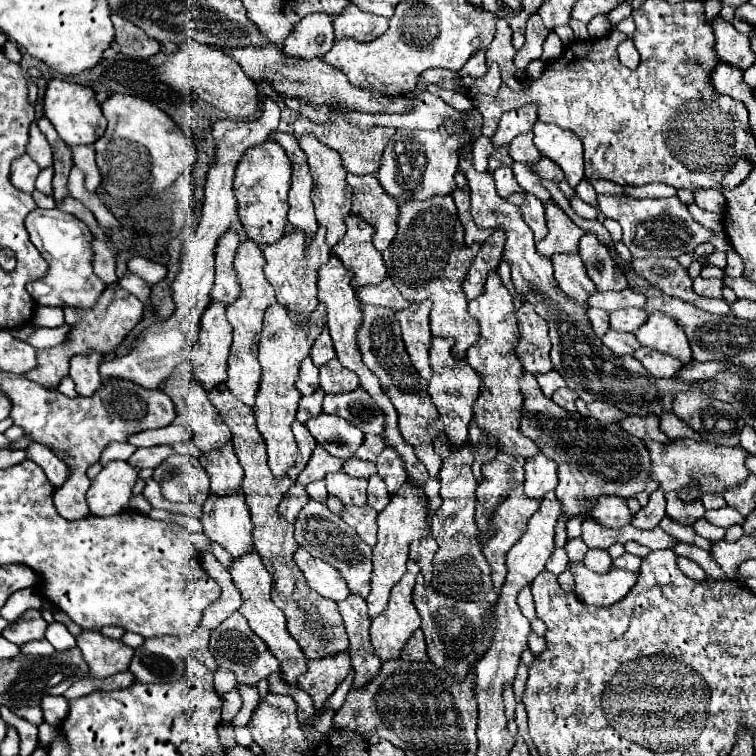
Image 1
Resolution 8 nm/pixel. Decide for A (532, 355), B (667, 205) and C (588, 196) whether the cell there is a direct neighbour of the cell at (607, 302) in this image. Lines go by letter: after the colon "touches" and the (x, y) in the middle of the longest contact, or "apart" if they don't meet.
A: apart
B: apart
C: apart

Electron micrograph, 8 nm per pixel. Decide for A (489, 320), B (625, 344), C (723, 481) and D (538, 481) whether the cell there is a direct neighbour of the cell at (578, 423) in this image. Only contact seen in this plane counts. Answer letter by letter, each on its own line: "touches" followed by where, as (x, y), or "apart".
A: touches (521, 416)
B: apart
C: touches (649, 466)
D: touches (556, 467)

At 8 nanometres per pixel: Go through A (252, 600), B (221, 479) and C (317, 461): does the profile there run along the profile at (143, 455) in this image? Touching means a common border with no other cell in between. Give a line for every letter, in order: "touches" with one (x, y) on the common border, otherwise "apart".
A: apart
B: apart
C: apart

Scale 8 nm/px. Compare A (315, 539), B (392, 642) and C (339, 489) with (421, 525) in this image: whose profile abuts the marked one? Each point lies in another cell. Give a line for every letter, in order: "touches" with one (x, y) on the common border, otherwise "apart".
A: touches (371, 573)
B: touches (391, 590)
C: apart

